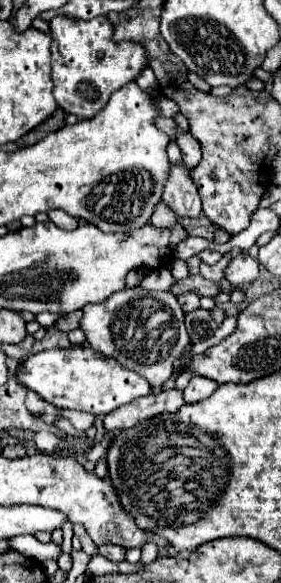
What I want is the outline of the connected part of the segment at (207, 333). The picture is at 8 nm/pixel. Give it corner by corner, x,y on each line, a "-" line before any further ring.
212,308
212,310
194,310
190,314
186,314
186,330
190,334
192,342
200,342
204,338
210,338
218,326
224,322
226,314
222,308

